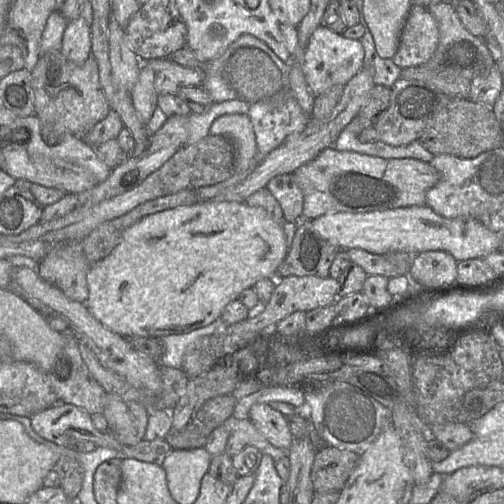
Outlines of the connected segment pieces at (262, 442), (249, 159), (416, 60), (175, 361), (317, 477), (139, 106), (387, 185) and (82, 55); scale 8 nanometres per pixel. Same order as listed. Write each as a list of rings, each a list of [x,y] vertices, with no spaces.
[[[230,416],[222,426],[230,433],[243,439],[248,446],[256,447],[263,455],[271,456],[277,461],[288,456],[288,451],[273,446],[253,425],[249,418],[239,419]]]
[[[226,114],[217,118],[210,128],[210,134],[225,136],[232,142],[235,173],[248,172],[249,175],[259,165],[255,161],[257,143],[248,114]]]
[[[413,4],[403,27],[394,63],[402,70],[425,65],[439,42],[439,27],[427,7]]]
[[[220,317],[210,325],[198,328],[191,332],[164,336],[162,337],[162,340],[164,342],[165,350],[159,361],[156,362],[158,365],[182,369],[184,355],[189,345],[203,336],[214,334],[226,329],[228,326],[229,325]]]
[[[330,446],[318,450],[311,470],[315,492],[340,492],[355,469],[359,456]]]
[[[142,64],[138,80],[130,92],[133,106],[141,121],[147,125],[157,107],[158,93],[154,81],[156,72]]]
[[[325,148],[313,160],[300,166],[292,173],[303,197],[303,220],[313,220],[327,213],[365,213],[410,206],[426,205],[426,194],[440,180],[439,172],[430,163],[414,158],[384,159],[353,151]]]
[[[82,16],[68,21],[61,46],[63,56],[67,60],[80,65],[92,56],[91,47],[90,22]]]

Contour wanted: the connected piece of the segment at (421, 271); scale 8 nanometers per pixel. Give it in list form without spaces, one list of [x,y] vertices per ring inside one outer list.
[[[445,251],[417,254],[409,271],[411,279],[423,286],[440,286],[457,278],[457,260]]]

